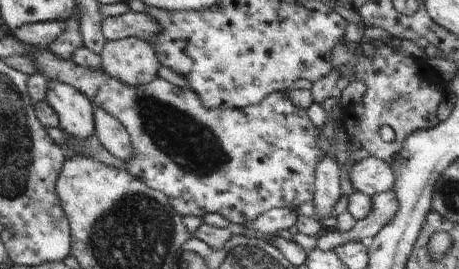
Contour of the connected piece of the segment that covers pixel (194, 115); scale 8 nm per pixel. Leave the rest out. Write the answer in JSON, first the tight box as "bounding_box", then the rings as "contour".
{"bounding_box":[28,49,328,225],"contour":[[[38,49],[28,57],[38,61],[40,73],[48,75],[50,81],[62,81],[78,87],[96,103],[96,107],[114,115],[130,131],[136,149],[136,159],[128,163],[130,173],[152,189],[168,195],[182,217],[224,215],[228,223],[246,225],[262,213],[282,209],[280,203],[288,203],[296,209],[306,201],[314,201],[312,181],[318,173],[318,165],[328,153],[320,149],[320,139],[312,139],[322,133],[312,125],[308,111],[296,107],[288,93],[274,93],[262,105],[252,105],[246,109],[208,109],[196,91],[186,87],[180,89],[164,79],[154,79],[144,87],[132,87],[104,69],[88,69],[74,59],[58,57],[50,49]]]}

